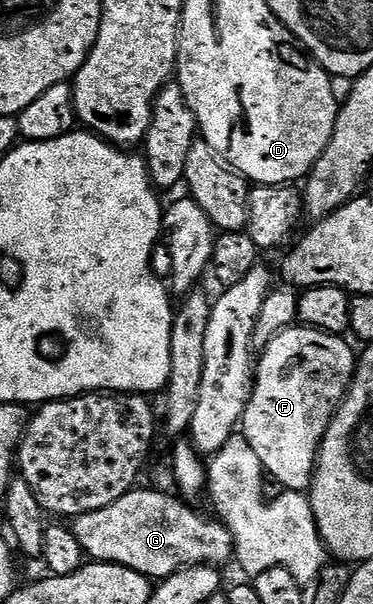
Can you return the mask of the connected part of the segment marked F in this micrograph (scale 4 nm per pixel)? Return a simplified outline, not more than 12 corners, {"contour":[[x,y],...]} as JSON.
{"contour":[[297,324],[259,351],[242,433],[277,487],[312,485],[356,372]]}

